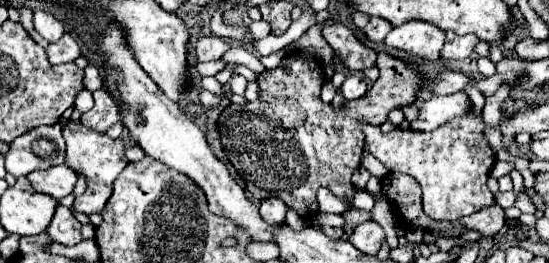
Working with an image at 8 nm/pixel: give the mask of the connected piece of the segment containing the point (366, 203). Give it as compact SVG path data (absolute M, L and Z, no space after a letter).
M359 192L359 194L353 198L353 206L355 206L355 208L361 208L361 210L365 210L365 212L371 212L373 204L375 204L375 200L373 200L367 192Z

